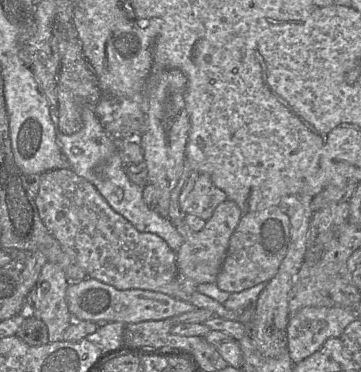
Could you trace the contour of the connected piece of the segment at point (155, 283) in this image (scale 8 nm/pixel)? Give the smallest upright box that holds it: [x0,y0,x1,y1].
[36,169,239,320]

